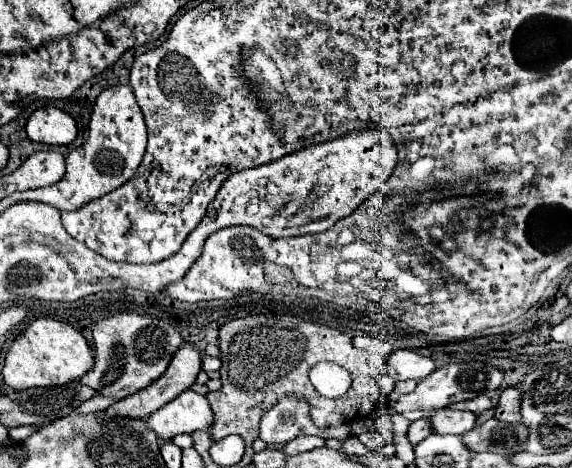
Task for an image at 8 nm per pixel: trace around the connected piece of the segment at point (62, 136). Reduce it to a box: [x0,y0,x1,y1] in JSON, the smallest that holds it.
[25,107,77,145]

